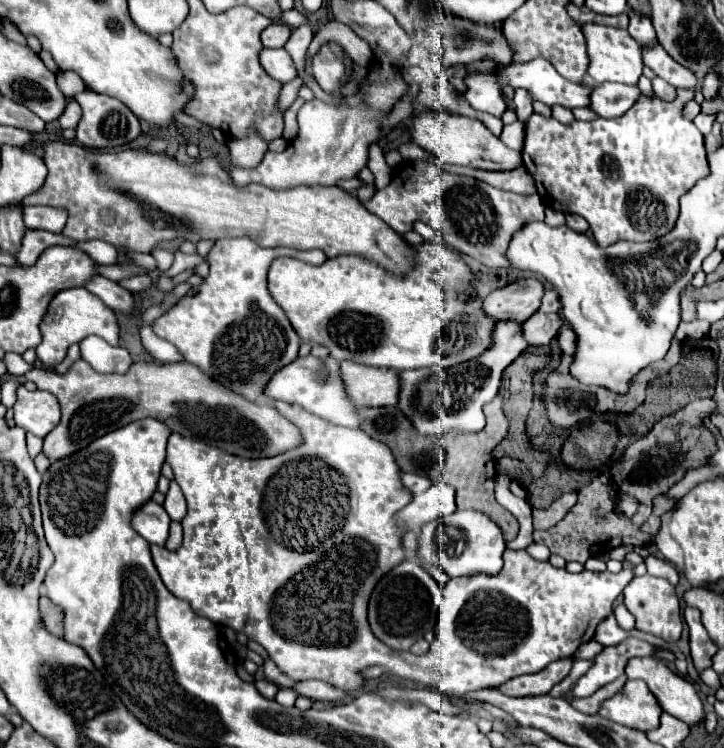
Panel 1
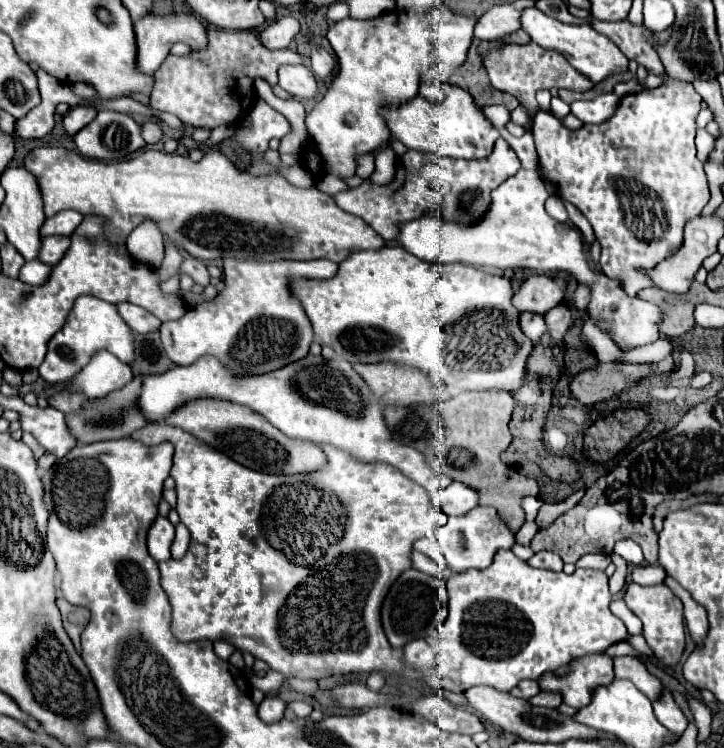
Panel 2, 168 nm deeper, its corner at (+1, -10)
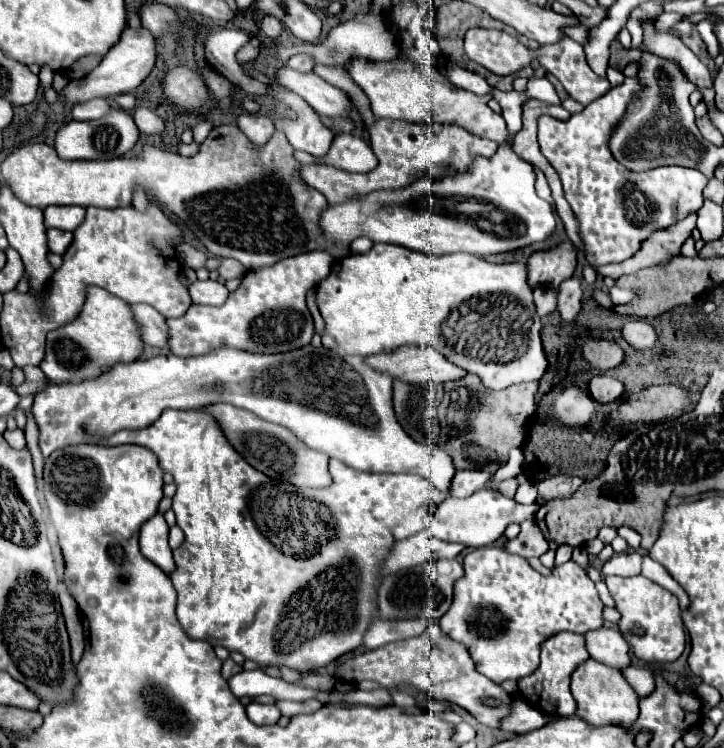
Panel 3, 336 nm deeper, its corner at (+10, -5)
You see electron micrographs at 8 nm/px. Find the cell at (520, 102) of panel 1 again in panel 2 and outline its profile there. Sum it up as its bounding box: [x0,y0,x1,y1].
[483,44,595,112]

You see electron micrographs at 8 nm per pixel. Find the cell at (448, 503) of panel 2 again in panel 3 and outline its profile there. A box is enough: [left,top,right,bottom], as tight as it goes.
[448,471,488,499]

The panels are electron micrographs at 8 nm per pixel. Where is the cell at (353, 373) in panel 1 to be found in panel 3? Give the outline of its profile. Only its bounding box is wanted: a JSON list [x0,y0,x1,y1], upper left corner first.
[364,347,466,383]

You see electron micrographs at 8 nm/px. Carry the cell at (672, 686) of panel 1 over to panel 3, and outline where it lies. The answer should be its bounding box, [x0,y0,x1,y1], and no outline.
[586,627,632,671]

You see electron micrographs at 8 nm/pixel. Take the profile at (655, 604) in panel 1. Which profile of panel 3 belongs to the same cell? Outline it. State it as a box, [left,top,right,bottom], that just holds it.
[604,575,684,663]

